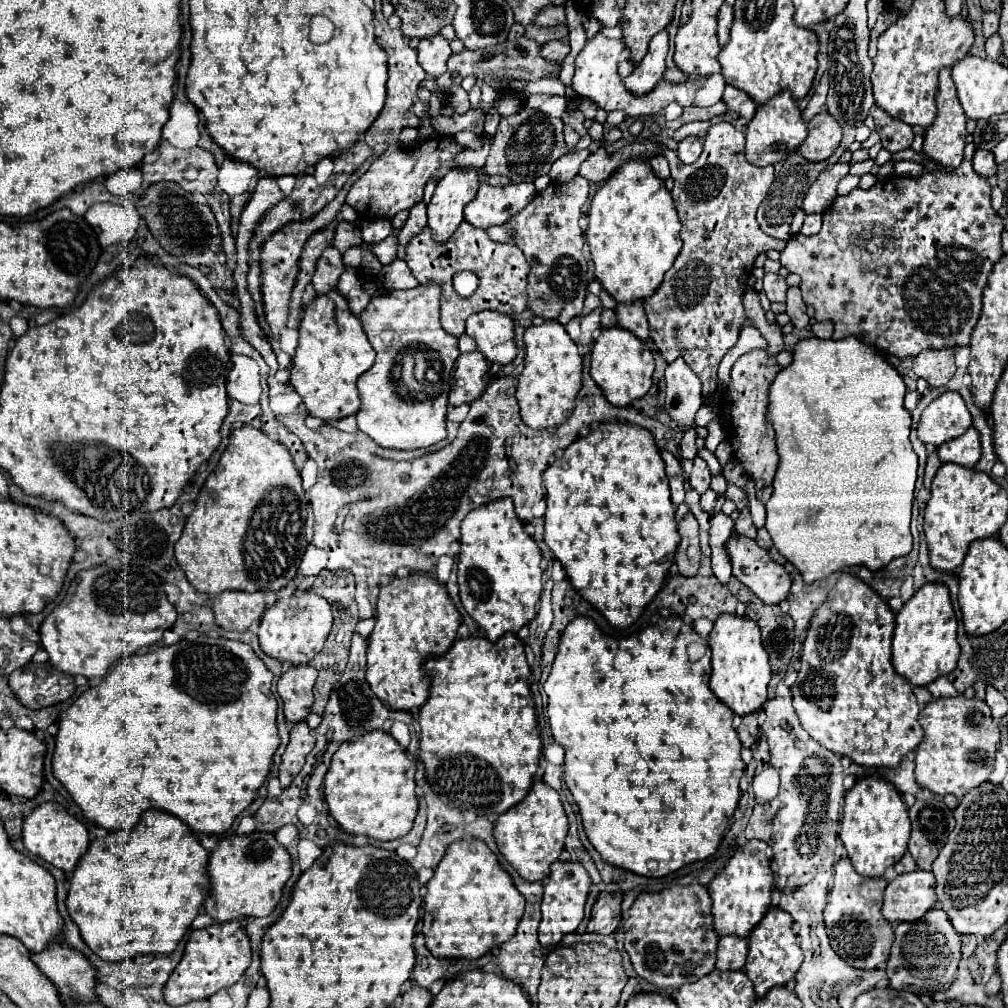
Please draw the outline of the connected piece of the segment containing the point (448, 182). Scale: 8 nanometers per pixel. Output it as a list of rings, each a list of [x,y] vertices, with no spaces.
[[[454,167],[438,181],[428,203],[428,225],[440,243],[446,241],[464,221],[462,211],[476,197],[478,187],[480,181],[474,167]]]

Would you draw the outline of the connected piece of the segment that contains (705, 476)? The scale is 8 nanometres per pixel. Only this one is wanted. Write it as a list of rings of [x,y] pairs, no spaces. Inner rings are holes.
[[[702,457],[694,459],[694,469],[692,469],[692,475],[690,475],[690,485],[700,495],[710,489],[710,471],[708,471],[708,465],[706,465],[706,461]]]

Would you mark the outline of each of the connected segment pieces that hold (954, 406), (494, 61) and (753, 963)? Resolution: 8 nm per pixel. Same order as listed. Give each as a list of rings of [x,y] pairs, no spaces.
[[[960,393],[938,395],[924,411],[918,423],[918,439],[940,447],[944,441],[960,437],[972,425],[972,415]]]
[[[518,37],[514,41],[504,41],[498,43],[494,47],[486,47],[486,49],[478,49],[478,51],[470,51],[470,49],[462,49],[460,53],[452,53],[452,57],[448,59],[448,69],[446,73],[442,73],[440,77],[436,77],[436,91],[432,91],[440,101],[450,97],[450,89],[452,87],[460,87],[462,79],[468,75],[474,75],[478,81],[492,81],[492,79],[524,79],[524,81],[538,81],[538,79],[548,79],[552,75],[558,75],[562,71],[562,63],[560,61],[546,61],[538,55],[540,47],[538,43],[530,41],[528,37]]]
[[[770,907],[768,913],[764,915],[764,919],[752,929],[752,933],[748,937],[748,945],[750,945],[750,949],[748,949],[748,959],[746,959],[744,971],[746,971],[748,979],[754,983],[754,991],[758,997],[766,995],[766,991],[776,985],[786,985],[802,963],[802,951],[792,933],[792,917],[790,917],[790,913],[786,913],[778,907]]]

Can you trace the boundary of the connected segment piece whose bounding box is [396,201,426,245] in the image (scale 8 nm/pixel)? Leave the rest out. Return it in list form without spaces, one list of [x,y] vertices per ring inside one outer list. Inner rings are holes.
[[[420,201],[408,211],[406,223],[400,229],[396,229],[398,245],[406,245],[408,239],[412,239],[424,225],[426,225],[426,203]]]

